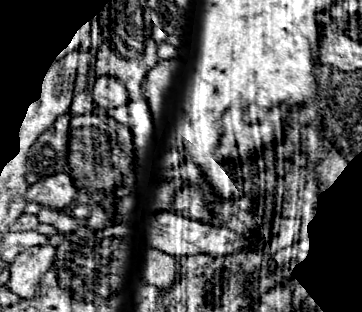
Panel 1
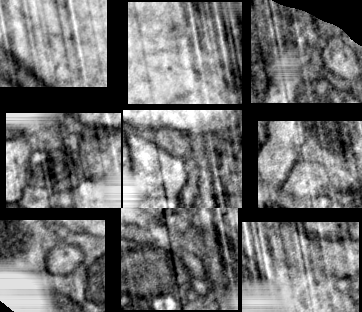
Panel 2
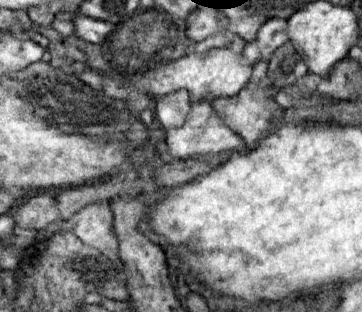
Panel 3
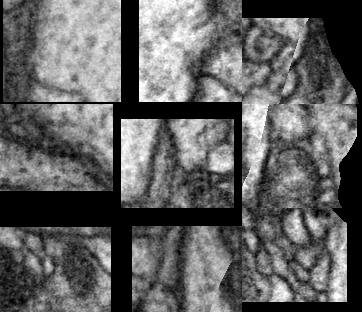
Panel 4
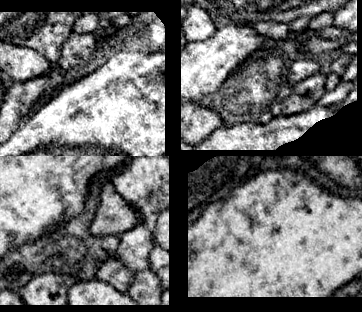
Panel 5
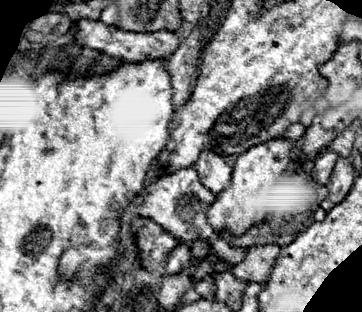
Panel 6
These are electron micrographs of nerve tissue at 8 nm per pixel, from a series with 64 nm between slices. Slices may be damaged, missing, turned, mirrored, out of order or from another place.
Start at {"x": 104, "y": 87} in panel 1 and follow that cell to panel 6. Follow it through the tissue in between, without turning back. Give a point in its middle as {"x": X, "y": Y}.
{"x": 255, "y": 266}

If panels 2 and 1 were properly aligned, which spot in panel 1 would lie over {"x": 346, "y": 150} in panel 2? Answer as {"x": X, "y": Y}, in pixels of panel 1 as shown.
{"x": 205, "y": 306}

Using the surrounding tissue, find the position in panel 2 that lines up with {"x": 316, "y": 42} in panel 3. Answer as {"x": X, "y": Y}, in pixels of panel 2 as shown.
{"x": 10, "y": 166}

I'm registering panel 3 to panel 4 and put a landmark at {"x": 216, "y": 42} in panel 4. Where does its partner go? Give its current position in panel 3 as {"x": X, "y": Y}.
{"x": 277, "y": 131}

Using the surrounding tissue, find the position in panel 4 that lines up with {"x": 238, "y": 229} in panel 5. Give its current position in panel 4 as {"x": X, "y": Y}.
{"x": 59, "y": 71}

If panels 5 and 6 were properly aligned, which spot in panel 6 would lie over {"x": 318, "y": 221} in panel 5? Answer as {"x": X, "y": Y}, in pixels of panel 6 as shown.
{"x": 99, "y": 117}

